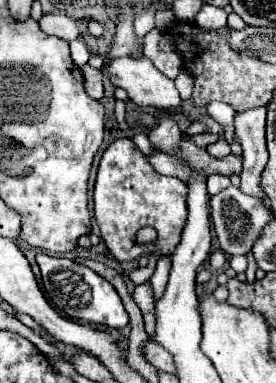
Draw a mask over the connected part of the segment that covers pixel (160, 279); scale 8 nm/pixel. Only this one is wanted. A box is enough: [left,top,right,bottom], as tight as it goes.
[149,256,171,302]

